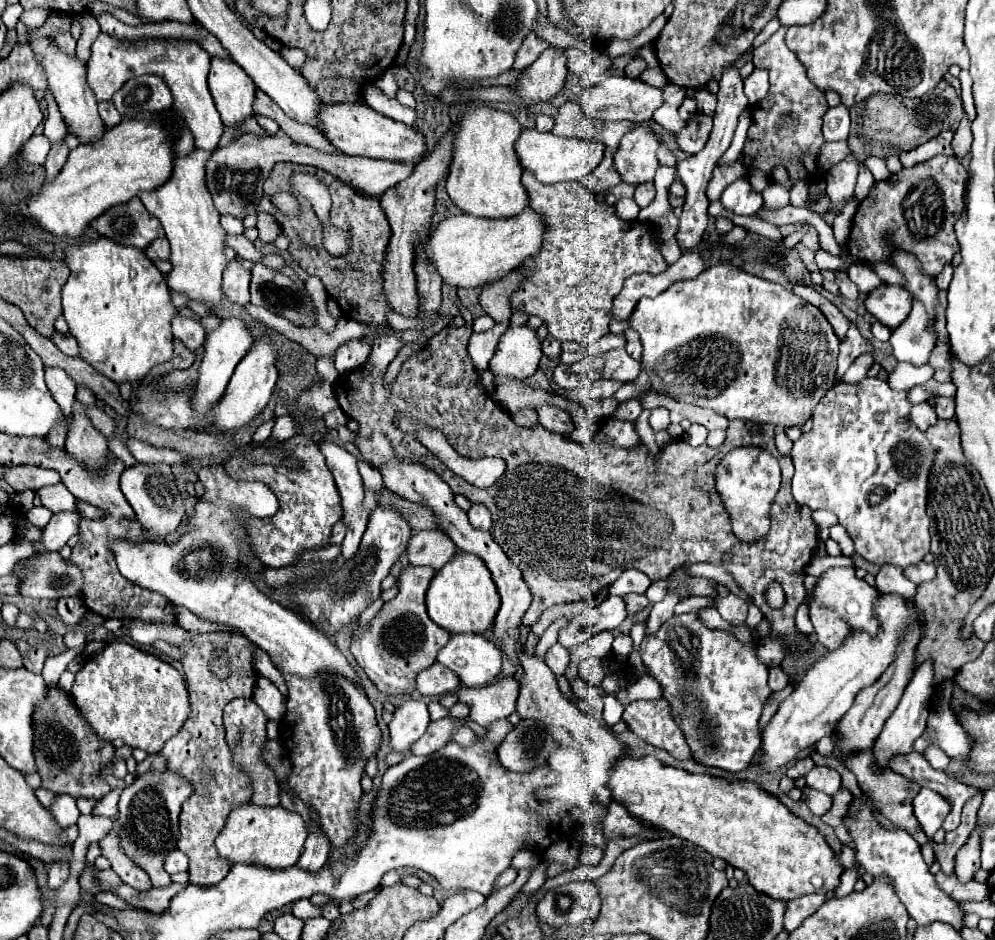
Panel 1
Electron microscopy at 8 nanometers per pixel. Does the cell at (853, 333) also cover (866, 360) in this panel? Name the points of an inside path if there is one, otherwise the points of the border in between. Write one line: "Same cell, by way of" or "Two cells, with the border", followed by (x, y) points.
Two cells, with the border (840, 381), (841, 376), (846, 373), (850, 365), (860, 355), (864, 353), (872, 354)

